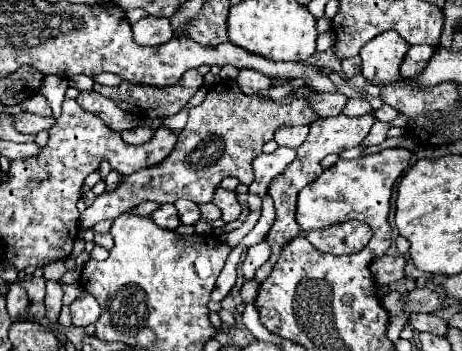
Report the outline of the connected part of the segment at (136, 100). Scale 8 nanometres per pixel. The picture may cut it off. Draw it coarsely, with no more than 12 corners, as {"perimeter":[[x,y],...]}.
{"perimeter":[[190,69],[174,87],[124,81],[118,87],[94,83],[94,91],[132,113],[148,117],[178,113],[202,87]]}

